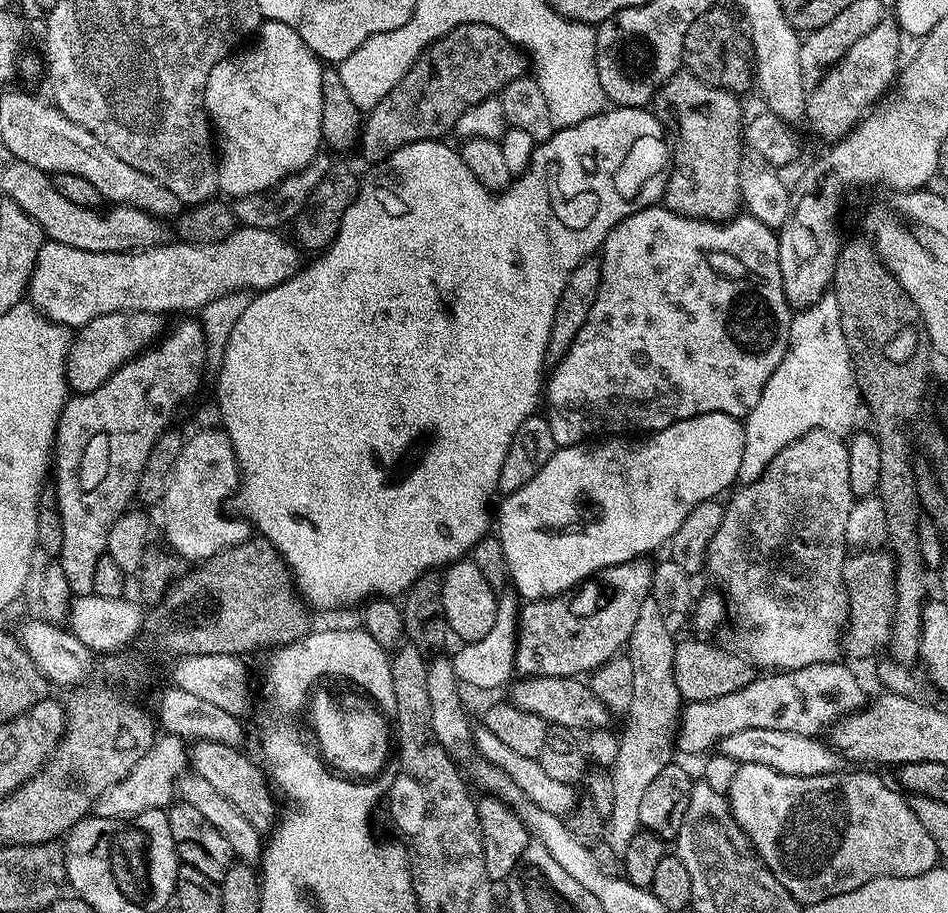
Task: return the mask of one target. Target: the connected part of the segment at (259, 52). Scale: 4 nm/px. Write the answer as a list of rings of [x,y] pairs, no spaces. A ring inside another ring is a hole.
[[[264,20],[255,33],[253,48],[241,47],[233,51],[206,78],[204,109],[208,111],[214,140],[218,145],[218,163],[216,173],[220,183],[219,191],[225,197],[235,198],[267,192],[275,184],[281,184],[287,176],[302,170],[316,159],[322,148],[322,70],[325,65],[286,26],[286,22]]]

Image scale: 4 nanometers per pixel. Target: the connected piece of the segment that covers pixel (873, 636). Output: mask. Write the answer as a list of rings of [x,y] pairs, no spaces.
[[[888,550],[853,551],[845,559],[842,578],[850,613],[850,623],[842,636],[842,648],[847,655],[849,652],[852,656],[868,656],[892,639],[896,613],[896,557]]]

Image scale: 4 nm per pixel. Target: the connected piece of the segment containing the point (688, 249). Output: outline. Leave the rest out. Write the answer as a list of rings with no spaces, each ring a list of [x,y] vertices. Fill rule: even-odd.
[[[653,206],[630,214],[604,239],[602,255],[599,257],[602,282],[598,286],[598,298],[590,306],[590,318],[582,322],[582,330],[574,338],[570,350],[561,360],[555,361],[553,370],[546,380],[546,419],[550,434],[554,434],[557,448],[585,443],[589,438],[601,434],[651,434],[661,432],[674,422],[694,418],[702,414],[730,414],[737,418],[747,418],[750,410],[758,406],[770,374],[778,370],[778,362],[788,352],[788,339],[792,325],[793,309],[790,307],[782,286],[782,266],[778,266],[779,235],[768,228],[758,218],[747,214],[737,214],[730,220],[695,220],[689,216],[679,216],[663,206]]]

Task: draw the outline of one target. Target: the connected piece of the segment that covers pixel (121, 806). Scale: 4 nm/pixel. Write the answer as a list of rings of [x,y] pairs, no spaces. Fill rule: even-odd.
[[[171,734],[157,735],[150,750],[146,750],[146,754],[138,758],[138,766],[134,766],[134,770],[130,770],[130,774],[126,774],[122,782],[114,782],[114,786],[98,794],[91,815],[111,820],[133,820],[146,810],[167,809],[177,799],[178,781],[189,768],[190,748],[184,737]]]

